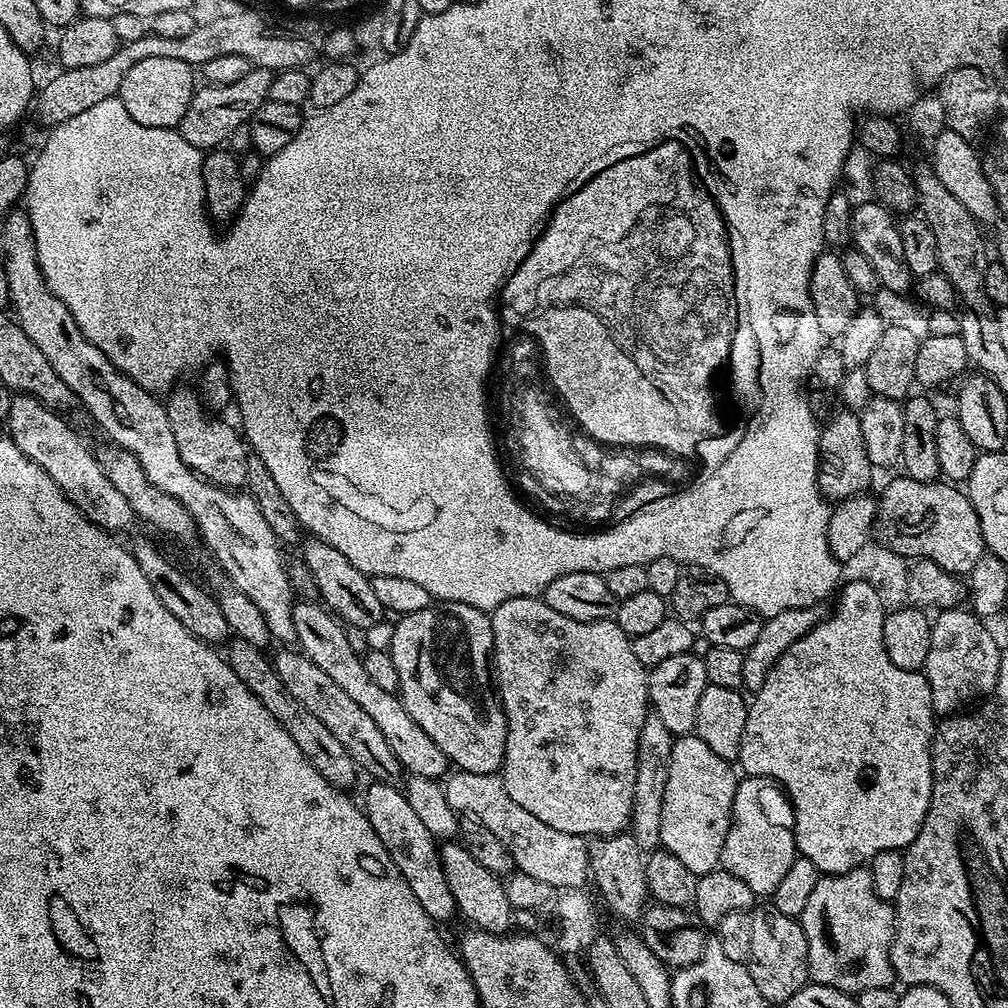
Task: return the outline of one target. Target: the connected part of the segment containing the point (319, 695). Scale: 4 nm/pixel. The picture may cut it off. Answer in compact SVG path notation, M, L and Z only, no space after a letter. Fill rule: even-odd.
M280 648L272 656L275 672L279 680L294 698L305 706L310 714L316 715L329 728L330 734L338 739L347 750L347 753L354 758L357 767L364 773L370 774L373 781L383 784L397 785L403 777L404 771L400 763L390 750L389 743L382 735L382 730L374 723L374 718L358 702L351 700L343 689L327 677L314 662L310 662L308 656L294 648Z

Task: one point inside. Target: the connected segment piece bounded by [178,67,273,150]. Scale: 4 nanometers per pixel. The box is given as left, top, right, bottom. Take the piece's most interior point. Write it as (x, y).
(216, 111)

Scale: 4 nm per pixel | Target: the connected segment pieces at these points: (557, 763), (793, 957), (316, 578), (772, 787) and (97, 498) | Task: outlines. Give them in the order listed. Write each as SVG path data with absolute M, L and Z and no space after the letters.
M539 595L515 596L502 606L491 609L492 618L492 653L491 663L494 665L494 684L498 689L500 707L504 710L504 717L508 723L506 734L506 754L502 775L506 794L527 810L546 822L546 826L554 826L554 830L562 830L562 834L574 834L585 838L599 838L602 836L621 835L629 827L632 815L632 795L634 794L634 778L636 777L636 747L638 734L642 730L642 722L650 710L648 699L649 669L638 662L632 649L632 642L619 627L615 619L595 620L594 622L578 622L574 618L566 618L566 614L558 614L558 610L550 610L546 602Z
M770 902L753 907L750 917L751 945L747 960L750 978L754 978L754 986L758 986L758 994L762 994L764 1001L769 1005L783 1006L810 980L806 934L797 917L782 914L782 910Z
M315 538L305 539L299 545L298 551L304 555L302 564L309 574L311 587L316 587L315 595L333 616L345 625L353 624L364 629L374 626L374 622L385 619L386 611L374 594L370 577L362 570L358 570L358 566L353 566L350 558L345 558L343 554L338 554L338 550L334 550L334 546Z
M745 775L736 786L732 821L730 822L730 830L726 834L726 842L722 846L719 867L723 871L734 874L734 878L746 882L746 886L750 886L750 890L756 897L768 898L771 897L774 890L778 890L778 882L782 882L783 876L790 870L790 866L794 866L797 859L794 810L784 789L769 776Z
M16 394L10 402L6 432L12 437L14 446L18 446L18 450L30 458L30 462L54 478L58 490L62 490L66 499L78 506L83 516L109 534L120 534L116 532L134 523L129 502L103 472L97 453L91 452L84 445L83 438L60 416L63 415L57 409L47 408L37 396Z

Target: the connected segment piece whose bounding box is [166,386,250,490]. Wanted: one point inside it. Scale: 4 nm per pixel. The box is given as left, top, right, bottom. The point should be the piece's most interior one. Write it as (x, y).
(211, 448)

